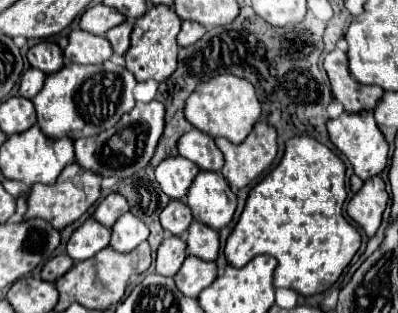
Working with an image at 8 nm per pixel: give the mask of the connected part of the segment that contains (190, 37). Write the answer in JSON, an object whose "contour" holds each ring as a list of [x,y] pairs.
{"contour":[[[184,21],[184,23],[182,23],[182,29],[180,29],[180,33],[178,33],[178,45],[190,47],[190,45],[194,45],[196,41],[200,41],[204,33],[206,33],[206,29],[204,29],[202,25]]]}

